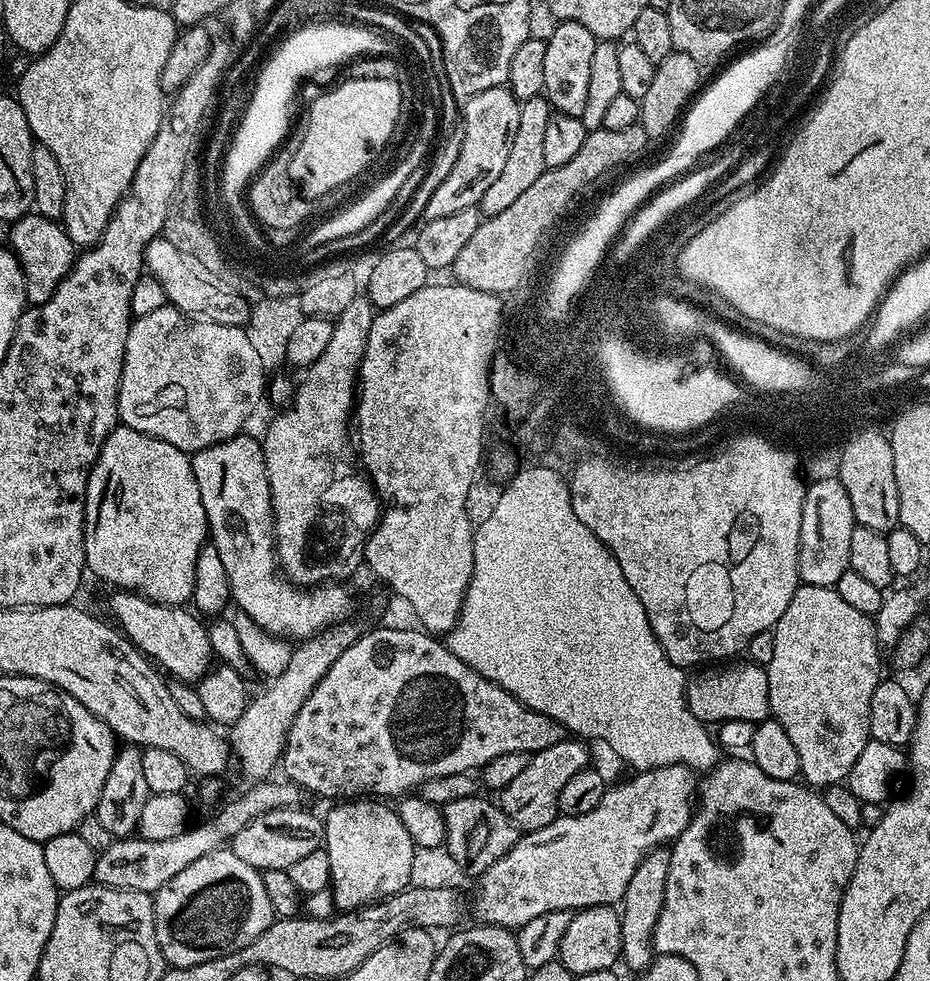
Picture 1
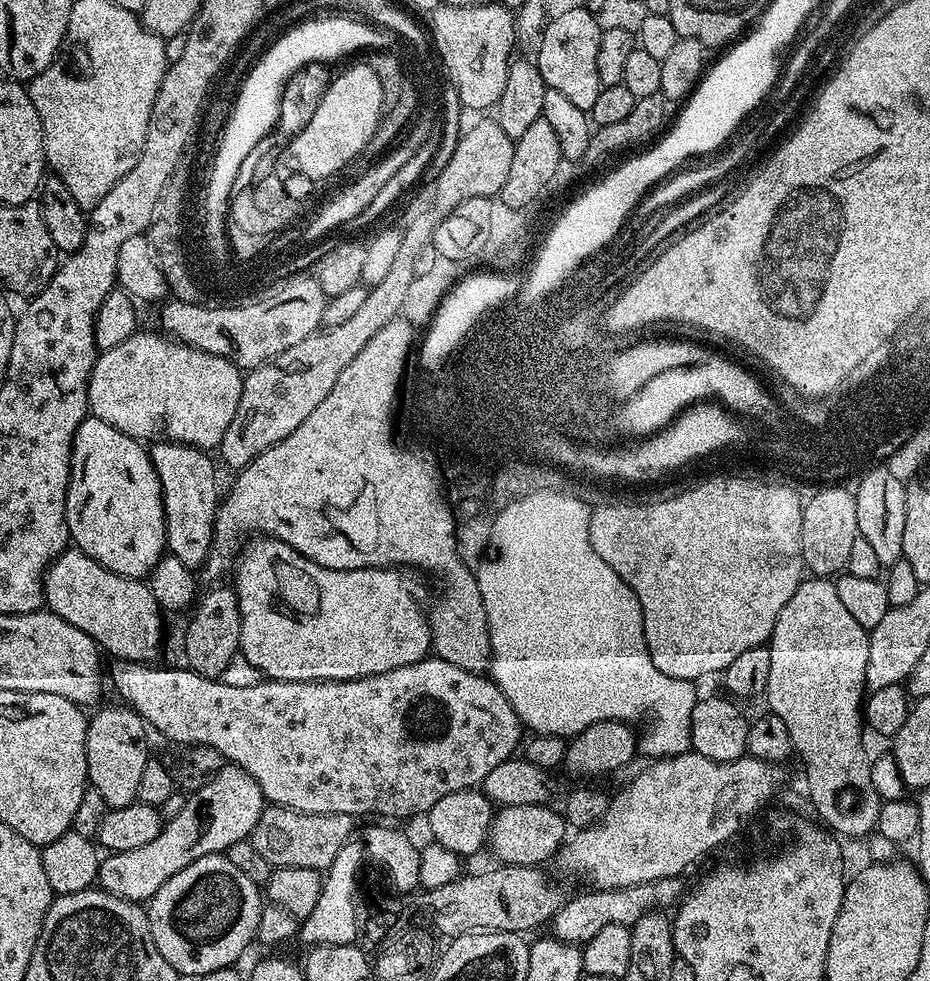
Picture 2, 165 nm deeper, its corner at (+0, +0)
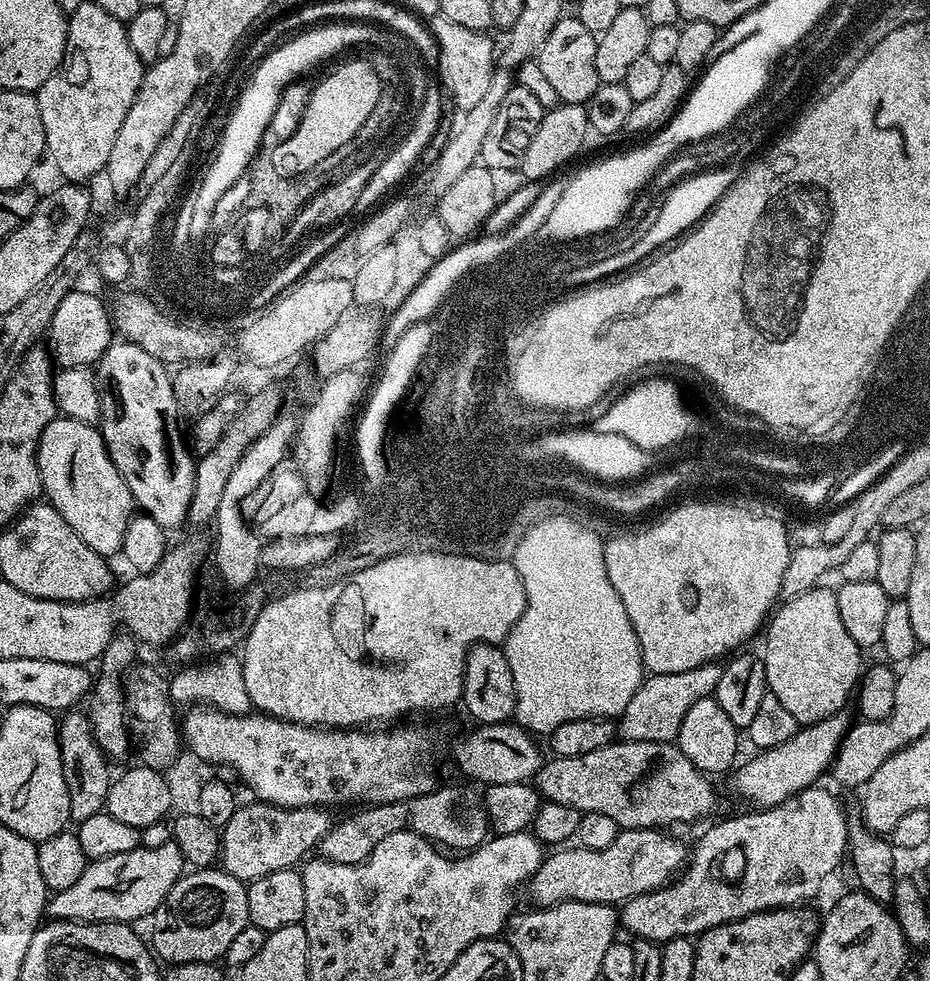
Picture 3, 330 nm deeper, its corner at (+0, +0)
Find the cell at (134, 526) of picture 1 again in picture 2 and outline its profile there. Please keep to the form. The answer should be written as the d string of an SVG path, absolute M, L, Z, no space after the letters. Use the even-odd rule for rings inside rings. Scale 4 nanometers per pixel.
M89 415L78 426L76 431L76 443L72 446L72 465L70 466L70 482L66 494L66 522L71 543L80 551L85 552L94 562L98 562L106 570L110 570L119 576L128 576L131 580L151 577L154 566L166 554L168 538L166 536L166 518L164 517L164 495L158 474L154 470L151 451L141 441L128 436L122 430L110 426L110 422L102 422L102 418Z

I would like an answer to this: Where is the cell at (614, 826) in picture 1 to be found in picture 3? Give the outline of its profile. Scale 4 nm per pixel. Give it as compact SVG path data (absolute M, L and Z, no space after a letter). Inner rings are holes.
M844 714L822 718L822 722L797 727L796 733L786 742L782 742L782 746L757 751L752 754L756 756L750 757L744 765L741 763L731 773L733 790L742 799L749 800L752 806L763 810L778 806L794 794L819 785L820 775L823 772L827 773L836 763L836 753L840 751L840 744L843 743L849 727L850 720L847 720Z

